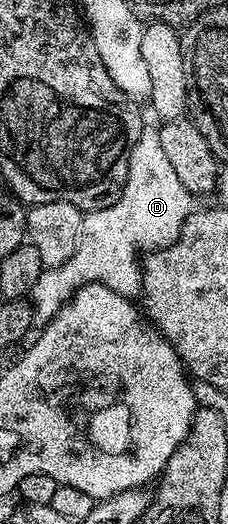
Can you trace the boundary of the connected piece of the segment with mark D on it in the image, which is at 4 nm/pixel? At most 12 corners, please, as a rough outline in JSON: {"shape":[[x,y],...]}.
{"shape":[[160,134],[130,151],[124,194],[80,218],[74,255],[45,268],[33,326],[84,285],[140,292],[139,249],[165,249],[194,211]]}

